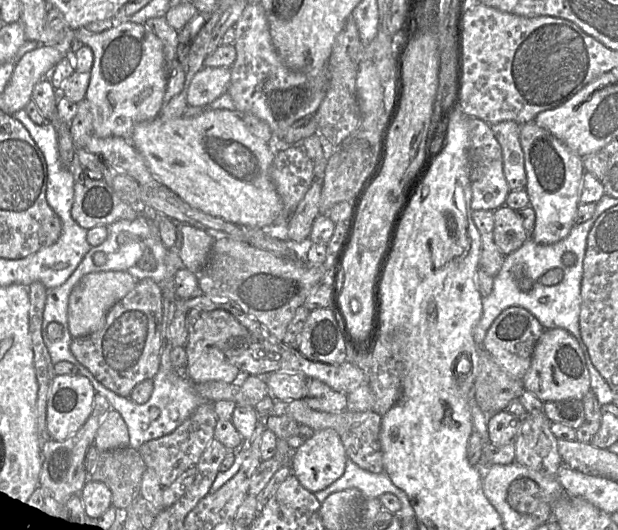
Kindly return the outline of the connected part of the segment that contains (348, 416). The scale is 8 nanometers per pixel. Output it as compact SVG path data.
M299 399L286 401L276 400L270 415L289 416L296 420L299 424L307 425L314 431L333 429L341 438L347 458L368 472L374 474L384 472L380 444L382 416L379 414L373 411L354 412L347 409L340 413L322 412L310 408L303 399Z

